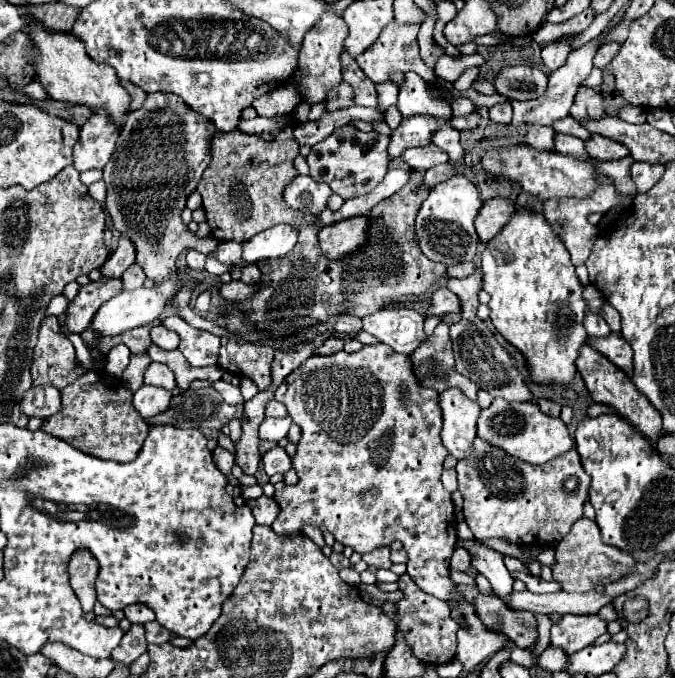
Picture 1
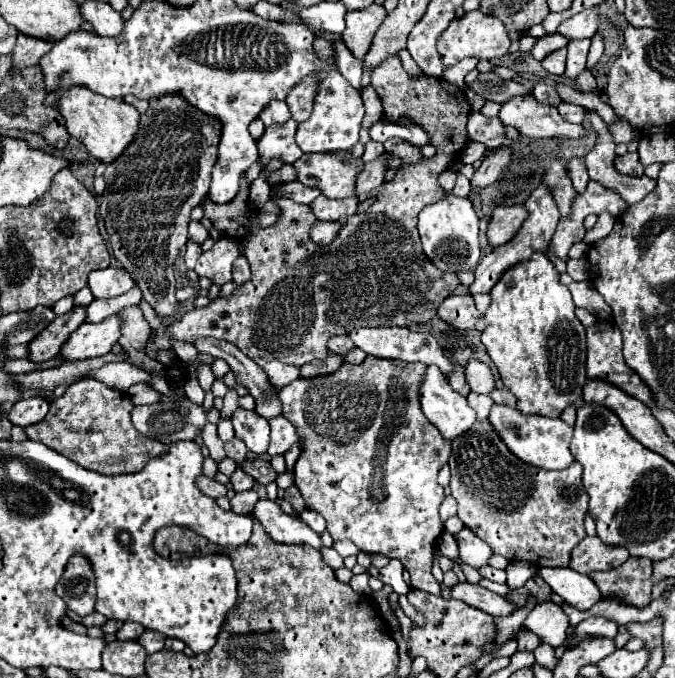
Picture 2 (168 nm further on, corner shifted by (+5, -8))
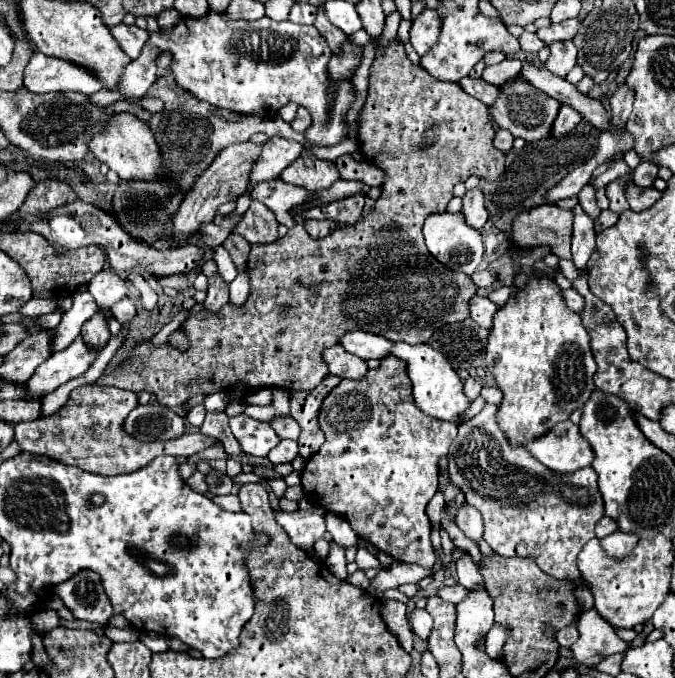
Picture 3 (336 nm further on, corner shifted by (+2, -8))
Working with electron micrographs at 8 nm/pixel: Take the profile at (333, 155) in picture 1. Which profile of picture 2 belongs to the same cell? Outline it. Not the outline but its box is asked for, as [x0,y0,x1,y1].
[293,153,363,199]

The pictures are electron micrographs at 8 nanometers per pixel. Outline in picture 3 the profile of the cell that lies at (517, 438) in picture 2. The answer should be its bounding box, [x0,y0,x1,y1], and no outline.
[524,421,594,473]

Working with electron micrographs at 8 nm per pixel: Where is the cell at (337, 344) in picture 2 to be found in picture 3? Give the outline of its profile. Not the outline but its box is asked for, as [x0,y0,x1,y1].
[324,345,368,379]

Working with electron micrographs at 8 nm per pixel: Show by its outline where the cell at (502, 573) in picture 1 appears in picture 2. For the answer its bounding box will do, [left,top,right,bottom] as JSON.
[455,527,493,569]

